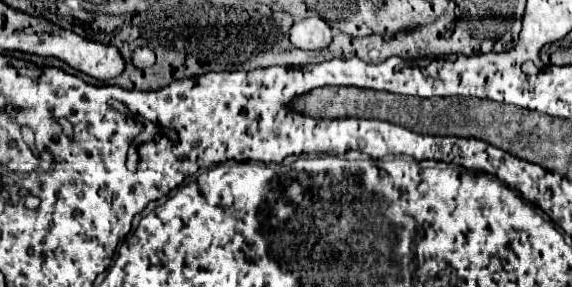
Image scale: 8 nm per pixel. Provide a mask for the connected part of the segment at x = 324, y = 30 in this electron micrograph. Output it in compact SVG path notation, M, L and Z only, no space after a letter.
M310 17L310 19L296 21L290 29L290 41L296 47L308 49L308 51L326 49L332 43L332 39L334 39L332 27L320 17Z

